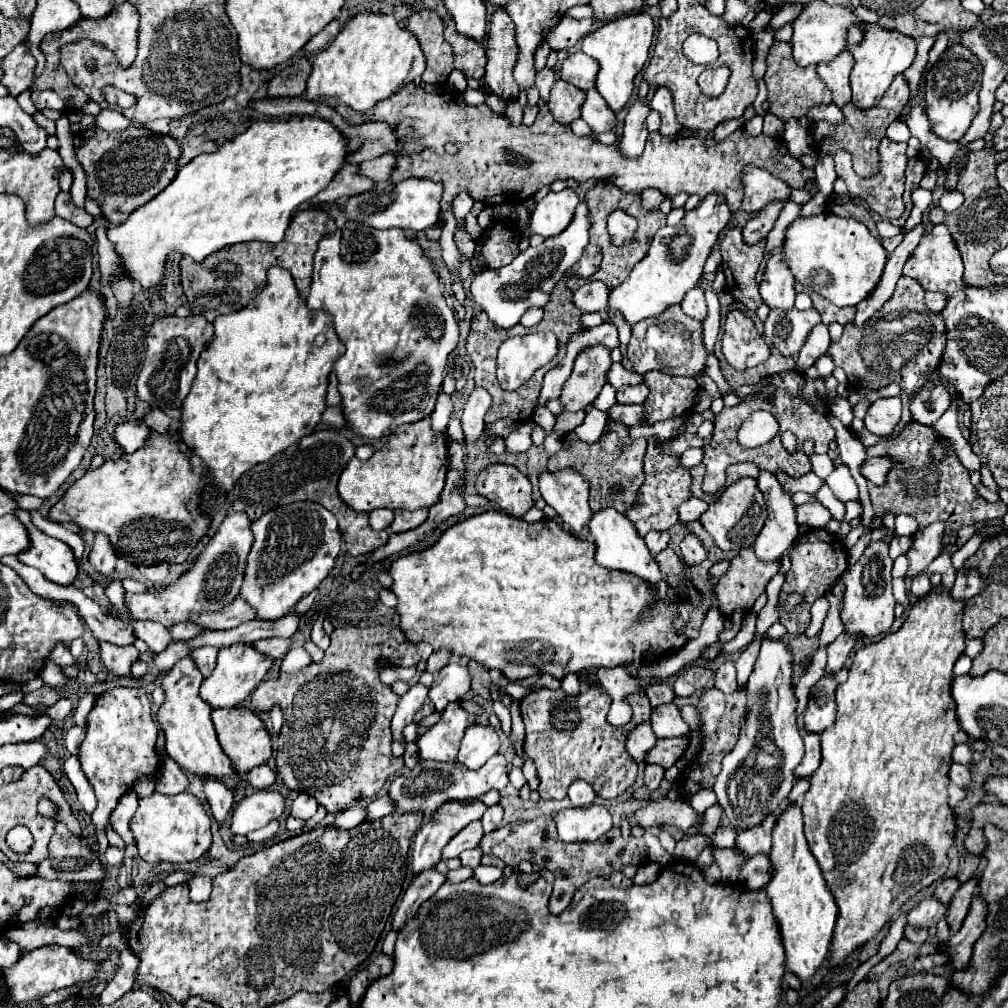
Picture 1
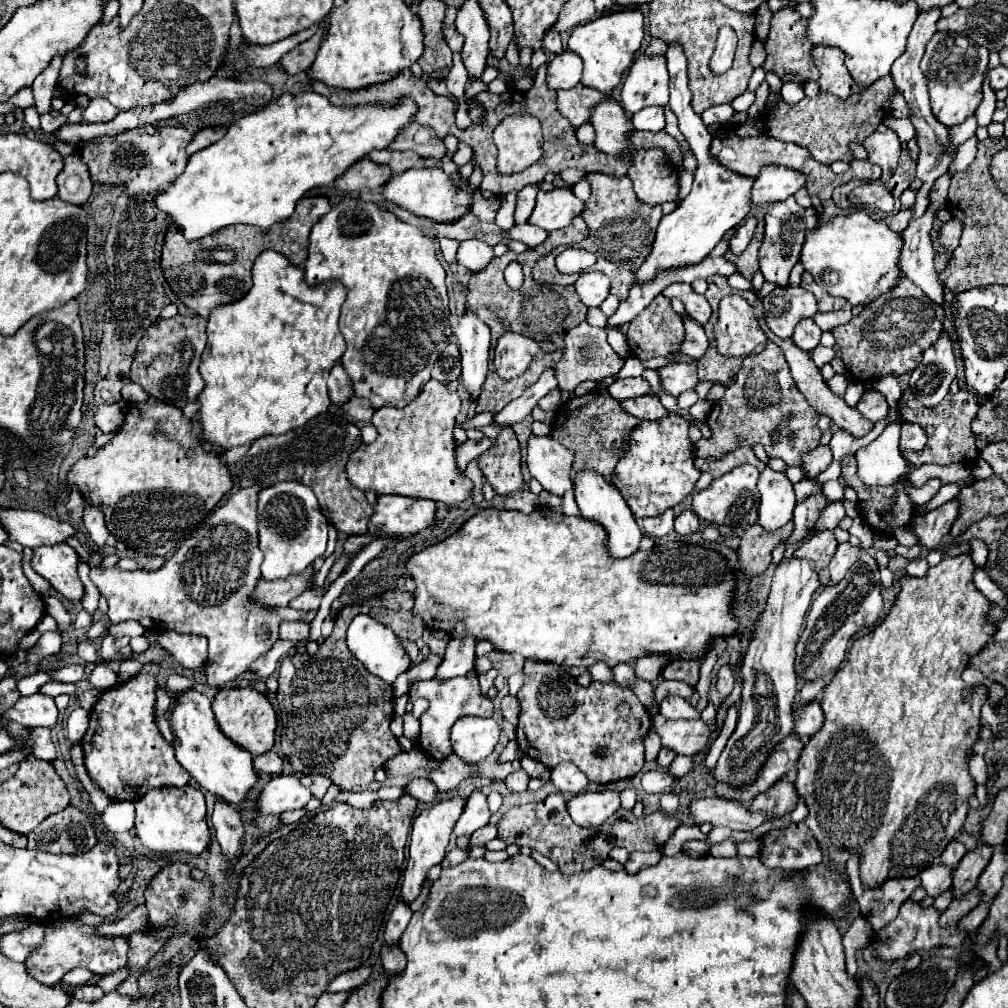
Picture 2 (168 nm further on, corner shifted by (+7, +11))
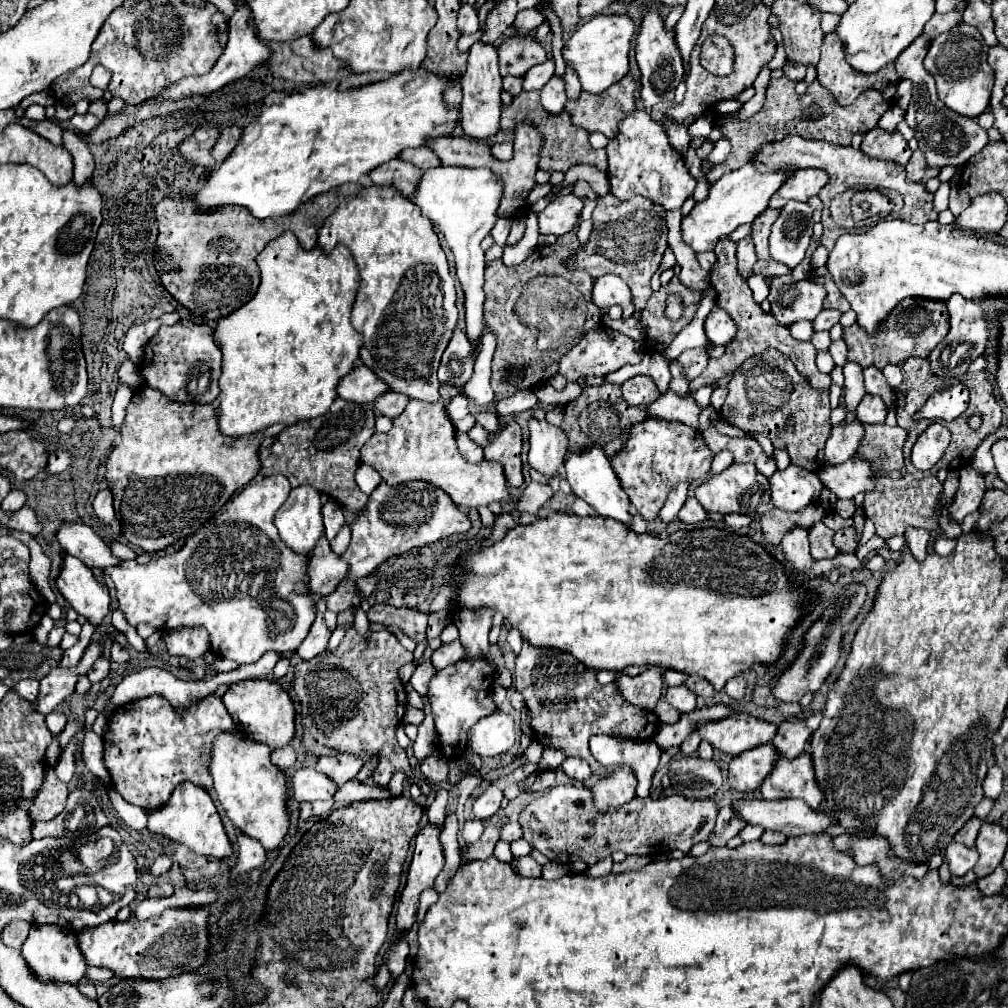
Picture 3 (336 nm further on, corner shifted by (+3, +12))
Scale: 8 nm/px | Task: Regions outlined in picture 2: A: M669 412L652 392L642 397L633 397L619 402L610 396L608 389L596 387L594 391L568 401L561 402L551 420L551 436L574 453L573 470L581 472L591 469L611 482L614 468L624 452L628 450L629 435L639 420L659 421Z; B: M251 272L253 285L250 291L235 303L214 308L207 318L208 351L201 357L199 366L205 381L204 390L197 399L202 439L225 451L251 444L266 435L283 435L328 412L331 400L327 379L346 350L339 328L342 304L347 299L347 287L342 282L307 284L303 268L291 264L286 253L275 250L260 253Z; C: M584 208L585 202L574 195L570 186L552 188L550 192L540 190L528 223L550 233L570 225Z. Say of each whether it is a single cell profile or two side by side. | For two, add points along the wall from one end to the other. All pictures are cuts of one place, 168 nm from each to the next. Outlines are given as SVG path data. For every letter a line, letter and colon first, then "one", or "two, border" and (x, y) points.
A: two, border (621, 402), (620, 404), (628, 412), (639, 419)
B: one
C: one

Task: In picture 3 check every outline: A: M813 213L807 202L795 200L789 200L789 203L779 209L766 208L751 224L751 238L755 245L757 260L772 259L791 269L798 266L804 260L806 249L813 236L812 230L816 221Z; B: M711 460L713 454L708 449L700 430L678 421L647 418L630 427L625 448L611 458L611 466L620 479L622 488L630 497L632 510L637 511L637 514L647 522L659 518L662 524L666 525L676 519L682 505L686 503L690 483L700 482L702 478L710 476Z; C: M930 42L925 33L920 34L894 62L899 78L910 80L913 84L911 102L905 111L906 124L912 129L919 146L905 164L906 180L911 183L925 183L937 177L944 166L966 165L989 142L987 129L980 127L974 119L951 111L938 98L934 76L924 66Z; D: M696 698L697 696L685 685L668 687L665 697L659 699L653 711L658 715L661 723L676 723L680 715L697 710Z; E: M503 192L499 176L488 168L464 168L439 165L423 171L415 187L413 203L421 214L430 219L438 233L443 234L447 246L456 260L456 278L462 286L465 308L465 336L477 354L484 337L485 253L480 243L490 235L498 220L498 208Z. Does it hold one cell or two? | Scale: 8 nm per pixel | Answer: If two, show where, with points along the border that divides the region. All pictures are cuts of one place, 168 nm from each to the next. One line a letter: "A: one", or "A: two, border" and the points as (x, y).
A: two, border (779, 209), (777, 217), (771, 224), (768, 237), (768, 254), (770, 258)
B: two, border (689, 484), (687, 482), (678, 483), (669, 492), (657, 517)
C: two, border (919, 148), (924, 155), (925, 163), (929, 167), (940, 168)
D: two, border (665, 698), (672, 707), (680, 714)
E: one

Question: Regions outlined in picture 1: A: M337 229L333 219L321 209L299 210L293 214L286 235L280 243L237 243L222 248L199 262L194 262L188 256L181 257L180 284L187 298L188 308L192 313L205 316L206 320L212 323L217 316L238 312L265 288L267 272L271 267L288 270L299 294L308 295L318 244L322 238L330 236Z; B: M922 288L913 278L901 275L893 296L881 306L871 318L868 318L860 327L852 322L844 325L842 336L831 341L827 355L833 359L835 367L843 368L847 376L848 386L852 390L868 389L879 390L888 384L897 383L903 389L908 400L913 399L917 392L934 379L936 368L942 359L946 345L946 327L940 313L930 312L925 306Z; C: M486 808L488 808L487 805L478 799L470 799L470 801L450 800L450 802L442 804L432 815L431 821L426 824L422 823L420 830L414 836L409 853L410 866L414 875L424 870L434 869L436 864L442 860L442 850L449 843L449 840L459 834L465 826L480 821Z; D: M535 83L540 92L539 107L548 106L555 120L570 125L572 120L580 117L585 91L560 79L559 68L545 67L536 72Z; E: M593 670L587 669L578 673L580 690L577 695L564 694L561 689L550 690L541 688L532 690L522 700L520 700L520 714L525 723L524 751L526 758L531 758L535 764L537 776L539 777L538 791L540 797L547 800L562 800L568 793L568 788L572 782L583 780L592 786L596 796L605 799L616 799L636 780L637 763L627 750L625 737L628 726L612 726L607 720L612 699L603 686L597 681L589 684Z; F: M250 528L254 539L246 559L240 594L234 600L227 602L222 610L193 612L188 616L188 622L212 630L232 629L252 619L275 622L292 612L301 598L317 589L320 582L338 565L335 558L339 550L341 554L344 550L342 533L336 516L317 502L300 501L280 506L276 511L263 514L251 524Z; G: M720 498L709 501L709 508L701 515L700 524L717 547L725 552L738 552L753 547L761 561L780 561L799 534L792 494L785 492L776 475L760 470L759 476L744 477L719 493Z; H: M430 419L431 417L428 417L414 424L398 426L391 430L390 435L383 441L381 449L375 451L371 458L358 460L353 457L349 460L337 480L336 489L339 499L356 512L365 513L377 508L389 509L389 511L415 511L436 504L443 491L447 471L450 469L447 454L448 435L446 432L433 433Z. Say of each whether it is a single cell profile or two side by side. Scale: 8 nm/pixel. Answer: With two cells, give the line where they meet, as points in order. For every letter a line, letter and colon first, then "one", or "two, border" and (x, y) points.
A: one
B: one
C: one
D: two, border (559, 79), (548, 90), (547, 104)
E: one
F: two, border (238, 597), (244, 599), (253, 608), (254, 618)
G: two, border (756, 478), (756, 486), (765, 499), (767, 514), (762, 527), (751, 544), (752, 546)
H: one

